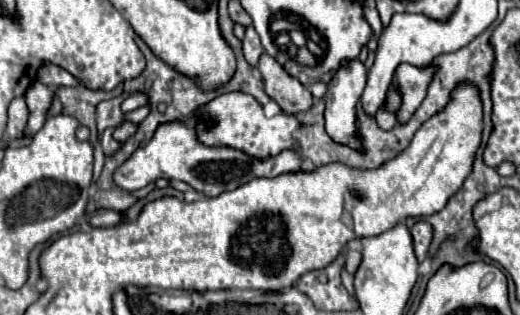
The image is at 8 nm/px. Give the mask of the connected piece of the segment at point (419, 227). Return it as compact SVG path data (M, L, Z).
M417 221L411 227L411 235L413 235L413 245L415 245L415 255L419 261L423 261L427 257L427 251L433 239L433 227L427 221Z

